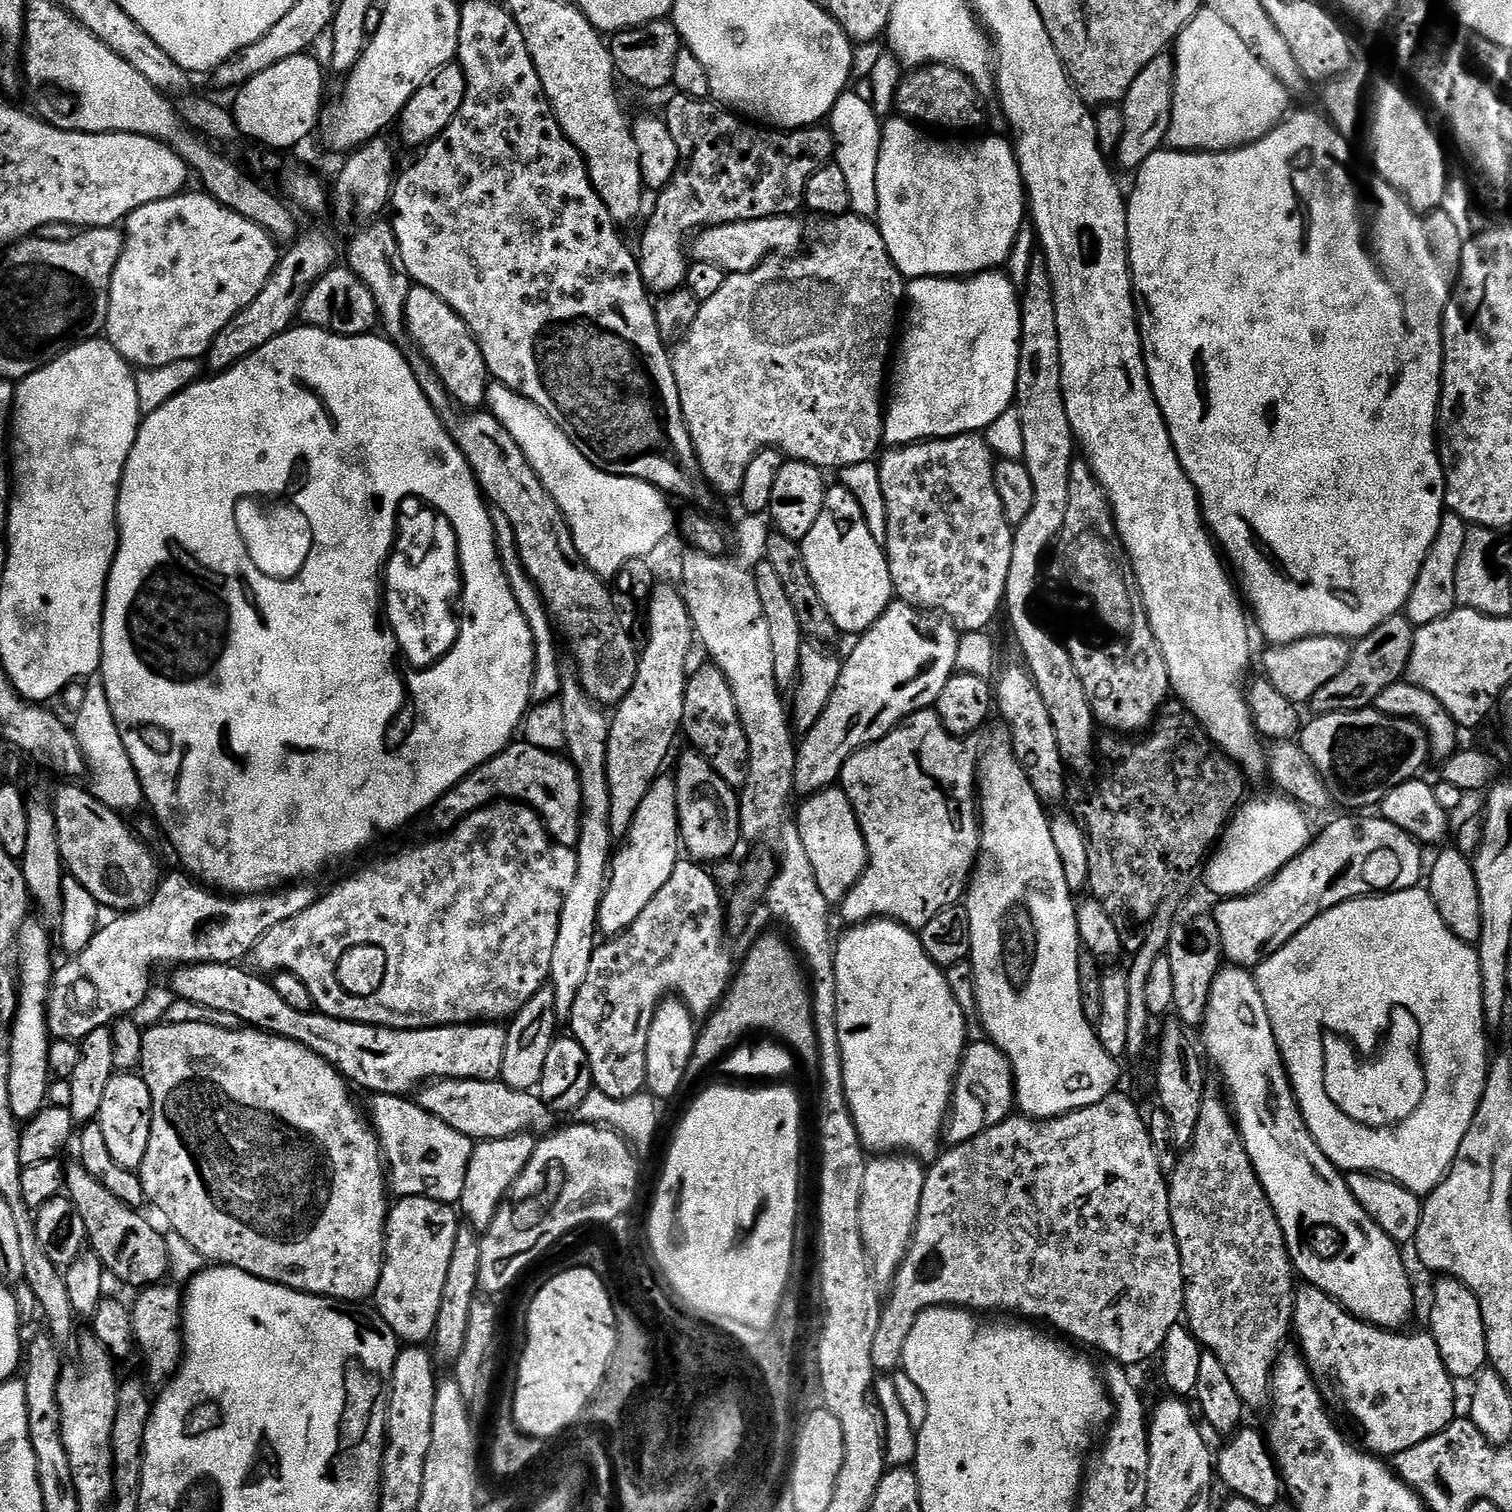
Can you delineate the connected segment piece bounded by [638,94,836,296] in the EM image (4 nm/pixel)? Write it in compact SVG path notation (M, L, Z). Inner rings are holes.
M679 94L673 97L662 111L662 118L668 124L670 138L674 138L674 146L678 148L680 167L665 188L659 189L657 196L660 197L652 208L648 229L640 236L640 252L638 248L640 277L649 293L656 296L665 296L685 287L690 263L686 255L686 240L684 244L687 232L695 234L705 228L771 216L796 216L804 203L806 182L810 182L812 175L833 159L836 150L832 133L824 126L773 130L757 126L711 99L695 100Z

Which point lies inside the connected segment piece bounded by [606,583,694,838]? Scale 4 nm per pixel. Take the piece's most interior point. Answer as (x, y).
(641, 732)

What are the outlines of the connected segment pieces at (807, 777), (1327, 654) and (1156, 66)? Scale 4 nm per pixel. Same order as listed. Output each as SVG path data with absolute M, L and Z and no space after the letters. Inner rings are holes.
M893 602L889 604L888 609L884 612L884 616L878 618L878 622L874 622L874 626L869 632L863 633L857 640L860 641L853 646L852 653L849 654L848 660L846 656L846 659L843 661L840 677L834 686L834 690L830 694L830 702L826 706L826 710L822 710L818 722L814 722L812 729L803 733L802 739L799 741L793 785L799 795L801 792L801 797L807 798L814 792L821 792L824 788L835 785L837 781L839 781L840 771L846 762L846 758L850 758L853 752L857 752L859 748L865 748L867 744L878 742L883 736L890 734L893 728L897 727L901 721L914 715L914 713L931 709L933 705L935 705L938 694L942 694L942 686L946 686L946 682L957 671L956 655L958 654L960 636L952 621L947 618L941 618L936 614L929 614L927 611L915 608L903 602Z
M1311 636L1298 642L1290 642L1267 649L1264 656L1263 679L1268 680L1285 698L1290 698L1297 706L1307 705L1326 682L1338 678L1350 662L1353 645L1343 636Z
M1165 54L1154 58L1134 78L1134 86L1125 94L1122 101L1124 113L1124 130L1120 134L1120 144L1114 157L1124 168L1135 170L1150 158L1150 154L1161 151L1166 144L1166 133L1172 110L1172 79L1176 76L1176 62L1171 55Z

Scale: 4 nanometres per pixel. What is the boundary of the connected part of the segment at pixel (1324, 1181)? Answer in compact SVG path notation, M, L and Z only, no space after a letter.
M1239 966L1221 967L1220 973L1214 978L1214 986L1210 990L1210 1002L1206 1006L1206 1014L1202 1025L1203 1032L1205 1048L1203 1048L1203 1051L1206 1056L1206 1051L1208 1051L1209 1057L1207 1056L1207 1059L1210 1064L1210 1059L1212 1059L1213 1066L1220 1071L1220 1076L1224 1079L1225 1086L1228 1087L1226 1100L1230 1105L1236 1127L1240 1130L1240 1140L1244 1143L1246 1154L1270 1198L1270 1206L1274 1206L1274 1214L1282 1226L1284 1241L1288 1243L1288 1256L1292 1259L1292 1267L1298 1273L1299 1279L1314 1285L1315 1288L1326 1294L1330 1294L1330 1298L1337 1300L1344 1309L1358 1317L1359 1320L1366 1321L1367 1324L1374 1324L1378 1328L1389 1330L1403 1329L1407 1325L1404 1323L1412 1316L1412 1307L1416 1304L1416 1296L1412 1293L1412 1280L1408 1277L1408 1268L1404 1265L1403 1258L1400 1257L1401 1245L1394 1243L1370 1218L1370 1214L1366 1214L1366 1210L1362 1210L1362 1206L1358 1206L1358 1198L1354 1198L1354 1194L1350 1194L1350 1186L1345 1173L1337 1168L1335 1164L1332 1164L1330 1158L1326 1158L1326 1154L1322 1154L1318 1142L1310 1134L1310 1130L1304 1121L1304 1115L1300 1112L1300 1103L1296 1100L1296 1093L1292 1090L1292 1081L1288 1078L1288 1069L1284 1067L1284 1059L1280 1056L1280 1047L1276 1044L1274 1030L1270 1026L1270 1018L1266 1014L1266 1002L1262 1002L1262 994L1258 994L1255 975L1249 969Z

